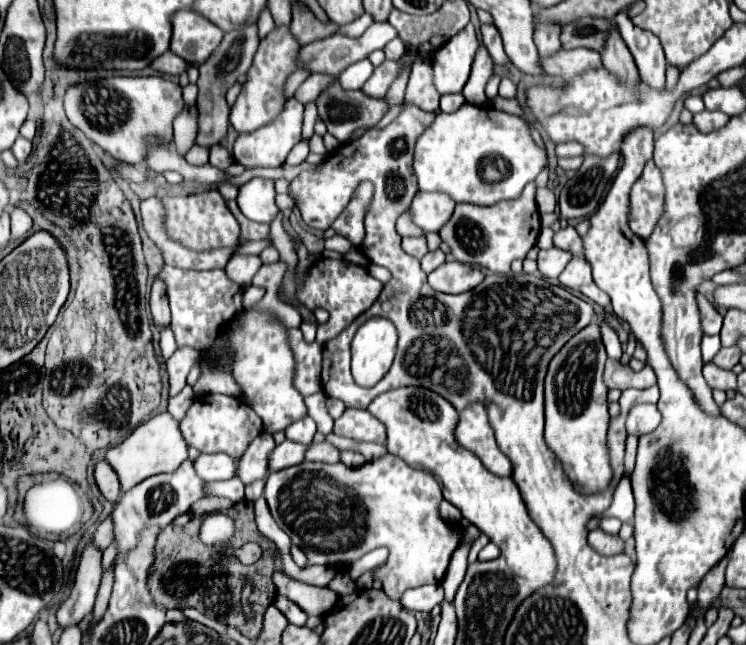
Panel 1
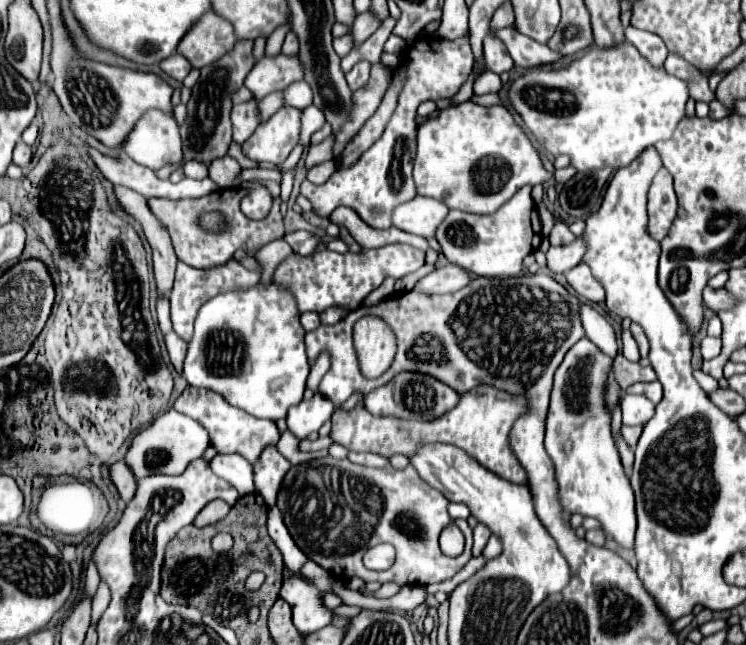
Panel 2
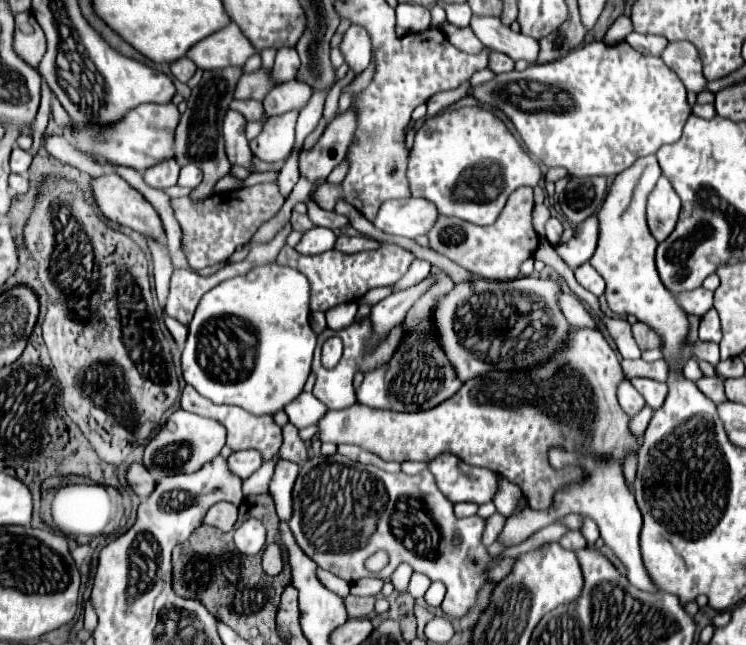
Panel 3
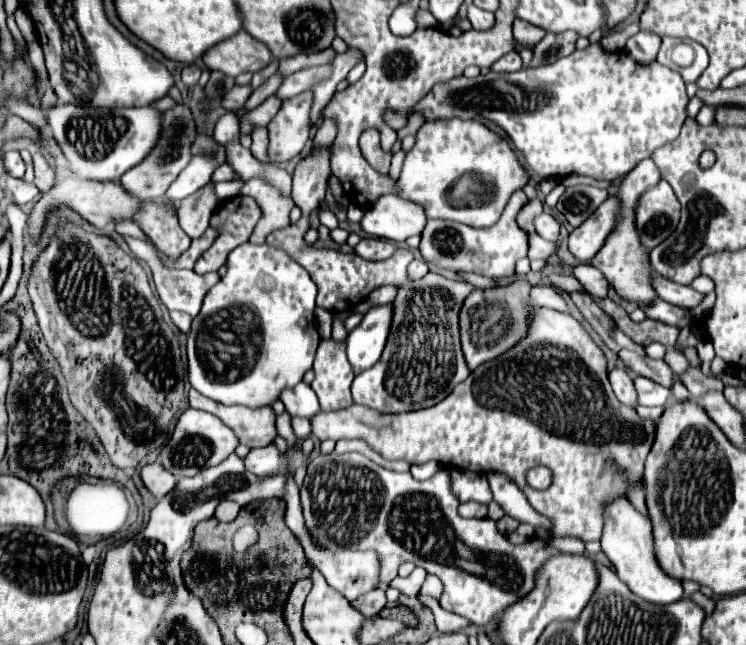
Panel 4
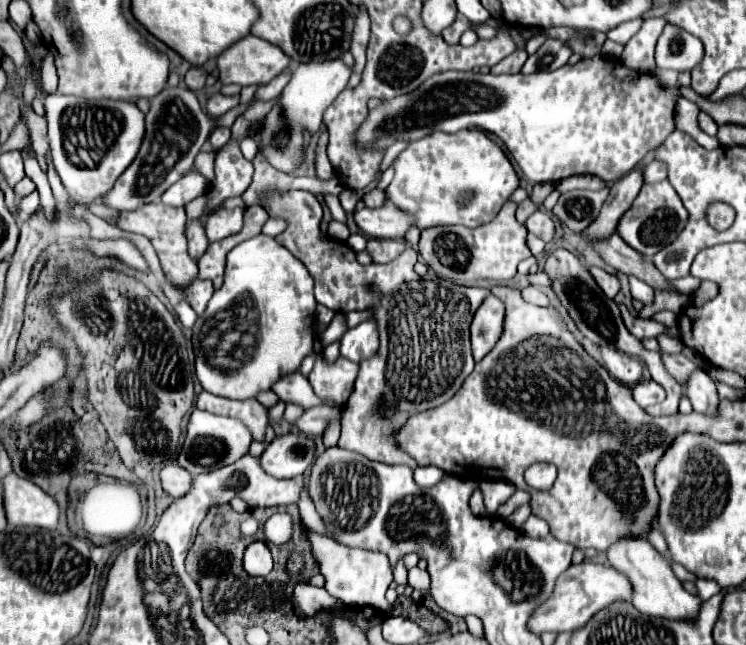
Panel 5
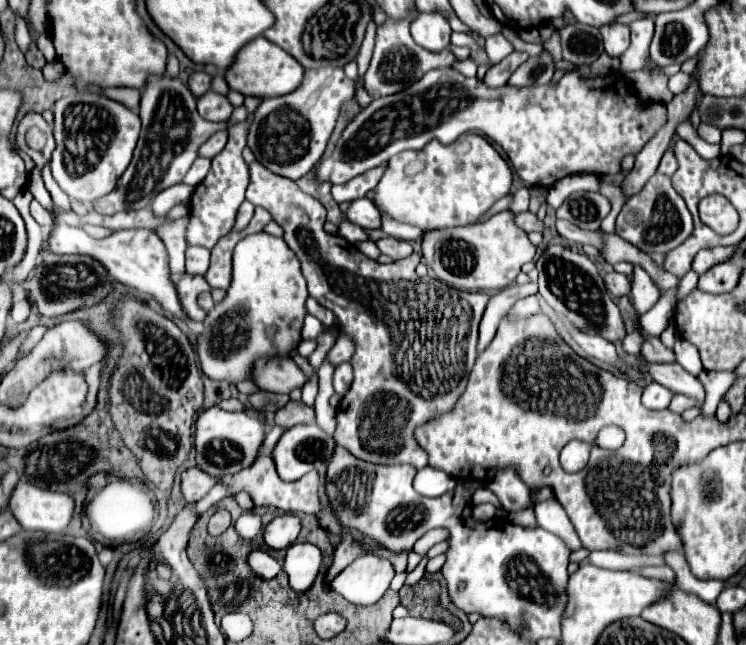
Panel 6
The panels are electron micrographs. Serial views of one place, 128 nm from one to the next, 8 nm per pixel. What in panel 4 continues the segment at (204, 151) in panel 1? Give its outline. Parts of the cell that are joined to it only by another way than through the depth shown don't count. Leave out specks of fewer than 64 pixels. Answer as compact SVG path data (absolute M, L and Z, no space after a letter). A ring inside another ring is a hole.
M220 146L220 152L216 152L216 160L208 160L208 156L194 156L190 164L180 172L172 188L168 188L166 198L172 202L180 202L184 196L200 190L204 184L210 182L212 172L218 164L224 162L224 148Z

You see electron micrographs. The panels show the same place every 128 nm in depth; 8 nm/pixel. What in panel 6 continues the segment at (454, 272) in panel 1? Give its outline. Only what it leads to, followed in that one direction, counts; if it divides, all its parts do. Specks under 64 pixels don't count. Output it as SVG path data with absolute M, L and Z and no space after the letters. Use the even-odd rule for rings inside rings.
M340 334L336 338L336 344L328 352L328 360L334 366L338 366L342 362L348 362L352 356L354 356L354 340L350 336L346 336L346 334Z

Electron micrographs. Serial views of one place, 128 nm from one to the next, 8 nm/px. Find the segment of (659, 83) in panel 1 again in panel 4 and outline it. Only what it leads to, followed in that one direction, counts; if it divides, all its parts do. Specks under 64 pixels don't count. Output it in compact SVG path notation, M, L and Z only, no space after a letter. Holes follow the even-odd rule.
M638 32L636 36L632 36L628 42L626 42L626 52L642 62L642 64L648 64L652 60L656 60L656 54L658 54L658 48L660 48L660 36L652 34L652 32Z

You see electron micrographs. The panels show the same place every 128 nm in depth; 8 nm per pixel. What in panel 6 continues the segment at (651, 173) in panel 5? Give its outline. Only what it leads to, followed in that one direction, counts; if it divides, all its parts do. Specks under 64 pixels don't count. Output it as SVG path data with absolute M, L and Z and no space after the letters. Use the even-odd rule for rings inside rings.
M666 150L666 154L662 156L660 160L660 166L658 166L658 172L664 174L664 176L672 176L676 172L678 164L676 164L676 158L672 156L672 150Z

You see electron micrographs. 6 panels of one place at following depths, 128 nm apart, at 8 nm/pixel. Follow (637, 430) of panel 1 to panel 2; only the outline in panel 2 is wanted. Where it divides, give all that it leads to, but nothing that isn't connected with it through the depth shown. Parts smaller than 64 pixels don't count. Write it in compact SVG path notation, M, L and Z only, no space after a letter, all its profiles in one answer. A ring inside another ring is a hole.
M624 394L622 400L622 422L626 426L644 426L654 416L654 404L646 396Z

